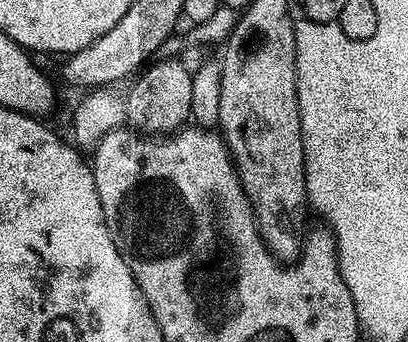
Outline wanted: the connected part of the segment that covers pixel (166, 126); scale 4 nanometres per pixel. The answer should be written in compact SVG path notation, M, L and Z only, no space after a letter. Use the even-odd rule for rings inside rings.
M158 60L148 63L134 77L129 95L126 123L143 134L170 134L184 127L191 115L192 69L179 60Z

